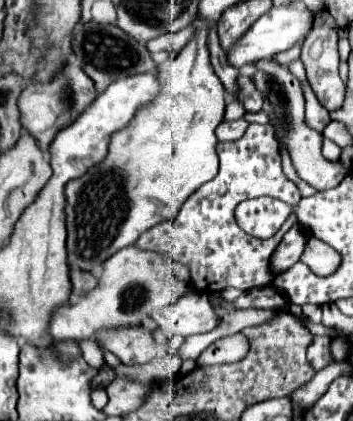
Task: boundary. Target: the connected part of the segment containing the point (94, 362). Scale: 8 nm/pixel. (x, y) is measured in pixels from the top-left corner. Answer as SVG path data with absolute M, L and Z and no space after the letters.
M93 338L83 340L83 342L81 342L81 350L83 350L83 358L85 358L85 362L87 362L91 368L97 368L97 370L99 370L99 368L105 364L99 346L93 344Z

